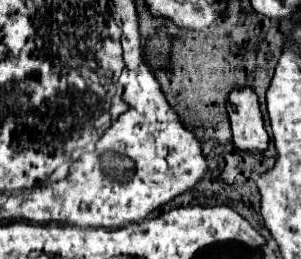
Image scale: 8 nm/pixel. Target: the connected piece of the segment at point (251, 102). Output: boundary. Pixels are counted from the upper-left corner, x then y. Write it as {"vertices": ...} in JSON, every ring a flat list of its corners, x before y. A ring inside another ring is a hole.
{"vertices":[[237,87,227,97,227,113,233,129,233,143,243,151,263,151,269,135,263,127,259,99,251,87]]}

